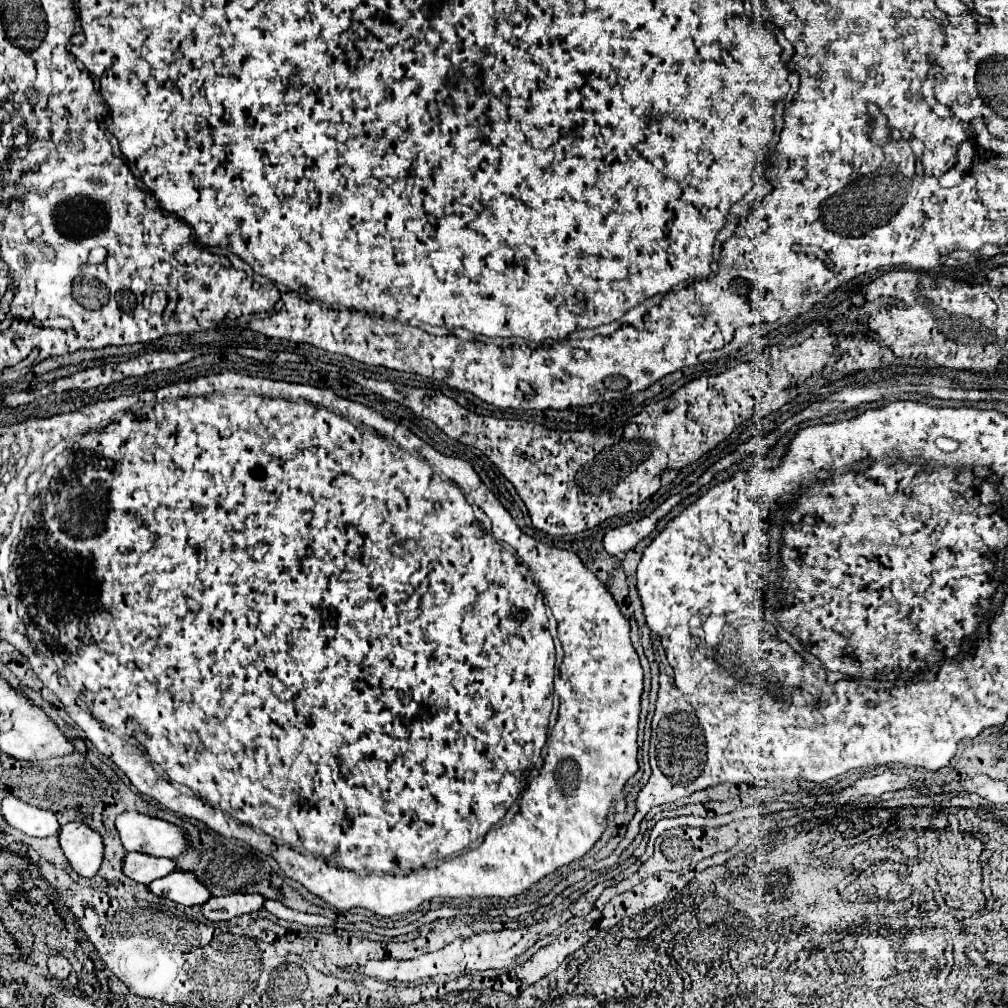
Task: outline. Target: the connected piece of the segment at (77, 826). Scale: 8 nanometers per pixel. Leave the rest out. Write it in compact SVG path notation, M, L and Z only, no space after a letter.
M83 822L61 826L59 844L73 870L81 876L95 876L105 858L105 844L97 830Z

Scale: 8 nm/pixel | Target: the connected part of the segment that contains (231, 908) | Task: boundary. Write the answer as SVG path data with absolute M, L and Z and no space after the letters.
M229 894L229 896L213 896L205 906L201 906L203 916L213 922L221 920L231 920L241 914L251 914L263 908L265 898L259 894Z

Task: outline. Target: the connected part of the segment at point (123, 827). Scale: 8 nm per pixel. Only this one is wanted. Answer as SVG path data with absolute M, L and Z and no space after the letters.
M141 812L119 814L115 826L119 830L121 844L127 852L177 858L191 848L189 832L171 822Z

